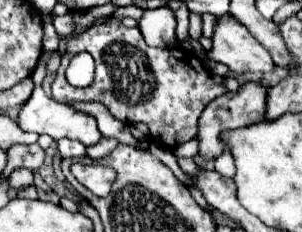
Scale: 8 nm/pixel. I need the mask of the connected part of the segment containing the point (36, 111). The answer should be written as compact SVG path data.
M40 60L32 73L32 80L35 84L32 96L30 100L26 100L26 104L22 104L20 108L20 114L18 114L18 124L24 132L36 132L36 134L48 134L52 136L54 140L60 140L60 138L72 138L72 140L80 140L82 144L86 146L92 146L96 144L102 136L96 128L96 120L88 114L82 114L82 112L76 112L72 106L68 104L58 104L54 98L46 96L42 88L43 79L46 76L46 62Z

